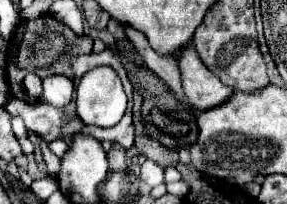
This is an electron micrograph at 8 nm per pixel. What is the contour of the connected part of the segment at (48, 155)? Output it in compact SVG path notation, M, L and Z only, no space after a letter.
M46 144L42 146L42 154L44 154L44 162L46 162L46 166L48 166L50 176L56 176L56 174L58 174L58 168L60 168L60 158L54 156L54 154L48 150Z

